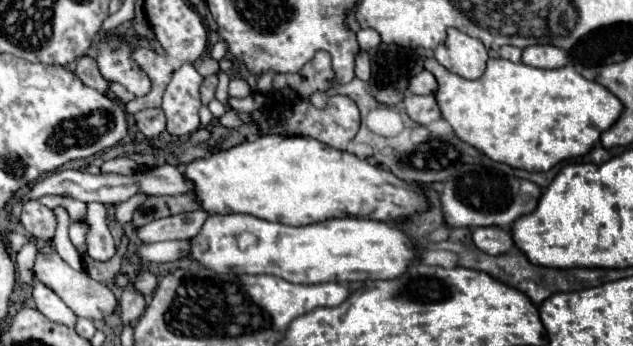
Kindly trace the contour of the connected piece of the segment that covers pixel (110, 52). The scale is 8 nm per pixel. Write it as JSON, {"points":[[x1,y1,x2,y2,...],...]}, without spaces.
{"points":[[110,34,98,42,96,62,104,80,122,84,134,96,144,96,150,92,150,78,130,60,132,48,130,38,116,38]]}

